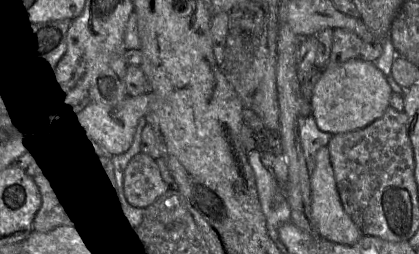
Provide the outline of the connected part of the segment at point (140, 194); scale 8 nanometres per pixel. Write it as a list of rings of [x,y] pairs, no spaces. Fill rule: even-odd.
[[[139,152],[125,165],[120,192],[127,206],[144,209],[167,190],[156,161],[149,155]]]

